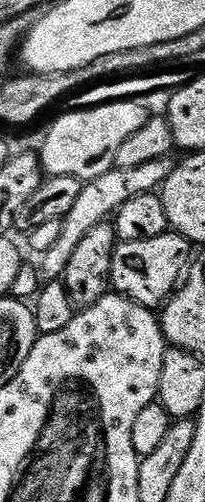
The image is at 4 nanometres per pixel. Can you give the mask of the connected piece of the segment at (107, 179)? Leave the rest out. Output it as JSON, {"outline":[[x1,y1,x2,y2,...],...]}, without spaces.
{"outline":[[162,155,153,161,132,165,129,169,121,169,112,165,105,173,86,180,81,193,77,193,77,201,73,201,69,213,63,215,61,233,57,233,57,241,53,241,53,245,49,245,49,249,41,252,40,259,43,260,37,263,37,267,42,278,44,280,60,278,74,247,77,246,77,241,81,237,85,237,85,233,89,233,89,229,93,229,93,225,104,222,122,203,129,201,129,197,137,197,137,193,155,191,165,181,172,166,172,156]]}

